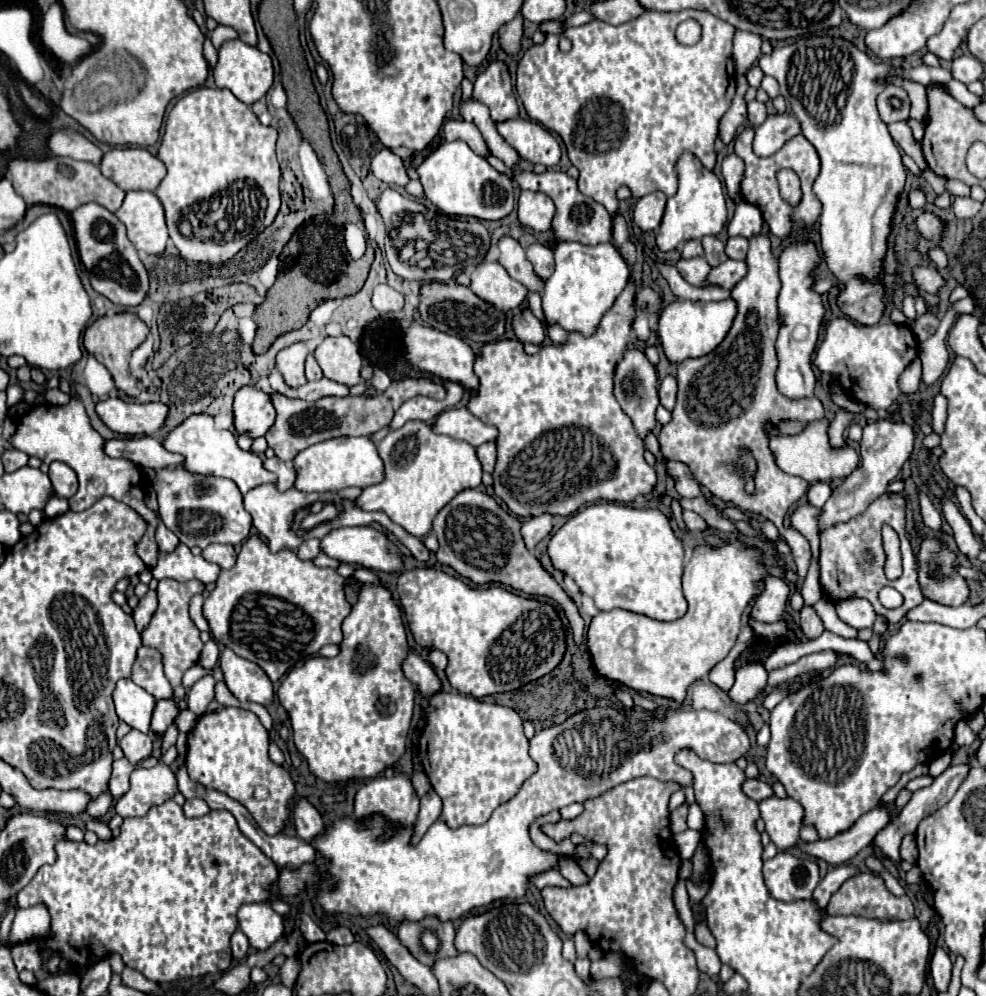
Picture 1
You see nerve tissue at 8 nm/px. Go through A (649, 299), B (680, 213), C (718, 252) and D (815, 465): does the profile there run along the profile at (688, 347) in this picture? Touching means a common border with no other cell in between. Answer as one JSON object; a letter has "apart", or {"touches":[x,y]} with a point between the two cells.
{"A":{"touches":[658,317]},"B":"apart","C":"apart","D":"apart"}

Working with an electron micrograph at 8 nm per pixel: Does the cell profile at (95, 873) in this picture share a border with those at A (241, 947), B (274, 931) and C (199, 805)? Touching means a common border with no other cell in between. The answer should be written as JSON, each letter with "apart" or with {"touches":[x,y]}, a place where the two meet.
{"A":{"touches":[229,943]},"B":{"touches":[257,902]},"C":{"touches":[193,816]}}

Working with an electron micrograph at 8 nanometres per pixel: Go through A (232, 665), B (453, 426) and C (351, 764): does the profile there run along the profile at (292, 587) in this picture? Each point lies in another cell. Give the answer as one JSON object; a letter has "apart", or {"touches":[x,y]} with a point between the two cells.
{"A":{"touches":[250,661]},"B":"apart","C":{"touches":[296,666]}}

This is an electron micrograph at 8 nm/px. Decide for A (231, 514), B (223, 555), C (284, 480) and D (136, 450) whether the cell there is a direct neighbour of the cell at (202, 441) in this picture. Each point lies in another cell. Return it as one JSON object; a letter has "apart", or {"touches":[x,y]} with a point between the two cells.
{"A":{"touches":[214,476]},"B":"apart","C":{"touches":[269,470]},"D":{"touches":[173,452]}}

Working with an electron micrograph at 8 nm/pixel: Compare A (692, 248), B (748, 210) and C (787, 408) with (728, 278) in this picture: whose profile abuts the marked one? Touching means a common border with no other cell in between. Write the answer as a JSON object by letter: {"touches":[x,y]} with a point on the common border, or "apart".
{"A":"apart","B":"apart","C":{"touches":[743,276]}}

